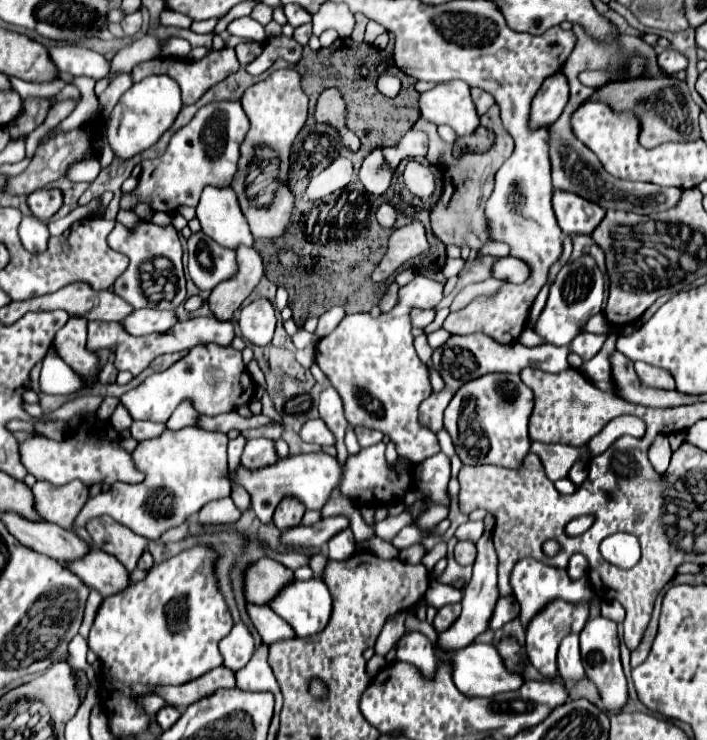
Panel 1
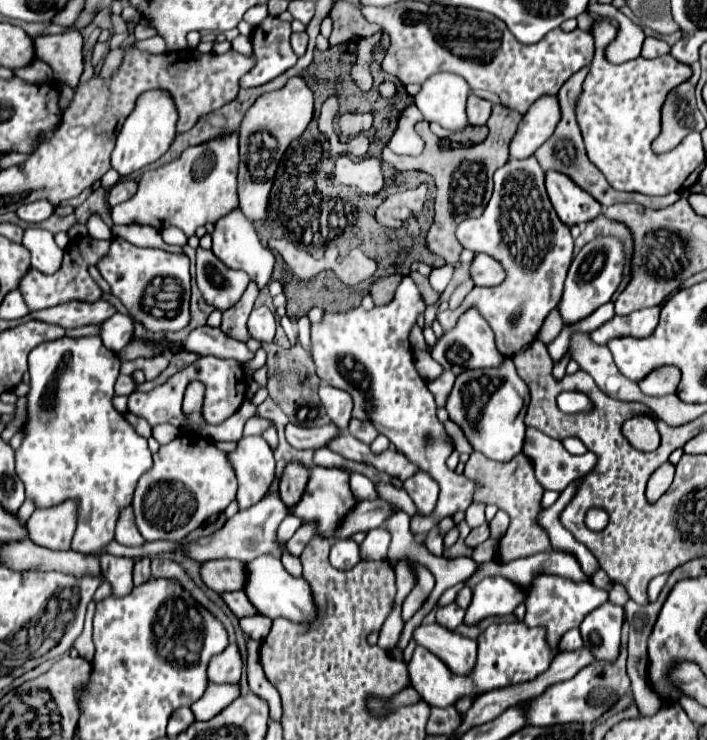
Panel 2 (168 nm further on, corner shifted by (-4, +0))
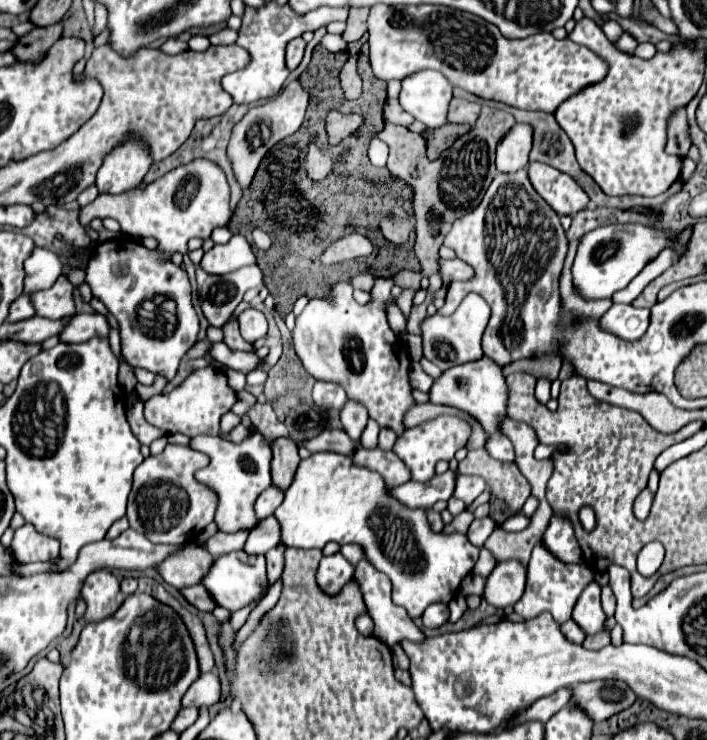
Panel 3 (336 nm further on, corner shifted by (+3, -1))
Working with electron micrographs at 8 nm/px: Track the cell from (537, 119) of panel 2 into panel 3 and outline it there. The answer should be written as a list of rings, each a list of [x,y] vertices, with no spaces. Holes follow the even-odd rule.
[[[516,124],[504,140],[500,140],[496,150],[498,172],[512,174],[528,166],[528,154],[532,148],[532,128],[528,124]]]

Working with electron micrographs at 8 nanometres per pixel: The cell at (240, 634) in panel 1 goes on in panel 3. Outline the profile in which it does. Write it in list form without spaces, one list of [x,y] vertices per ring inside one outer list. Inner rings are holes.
[[[214,672],[202,674],[192,688],[182,698],[182,708],[196,706],[196,708],[208,708],[220,700],[220,680]]]

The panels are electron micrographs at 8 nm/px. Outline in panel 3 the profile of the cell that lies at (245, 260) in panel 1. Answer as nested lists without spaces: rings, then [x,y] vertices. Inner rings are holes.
[[[230,320],[226,322],[226,326],[222,328],[224,330],[224,342],[232,348],[232,350],[244,350],[244,352],[254,352],[254,346],[248,344],[240,332],[238,332],[238,322],[236,320]]]

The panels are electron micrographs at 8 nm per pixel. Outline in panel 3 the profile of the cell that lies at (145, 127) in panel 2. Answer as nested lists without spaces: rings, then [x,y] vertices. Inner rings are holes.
[[[132,138],[106,156],[96,176],[96,188],[102,194],[124,194],[136,190],[150,166],[152,158],[148,156],[146,144]]]

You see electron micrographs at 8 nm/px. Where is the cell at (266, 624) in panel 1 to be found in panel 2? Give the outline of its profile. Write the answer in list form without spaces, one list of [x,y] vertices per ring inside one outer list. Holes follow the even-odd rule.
[[[235,591],[235,593],[223,593],[223,599],[225,603],[229,605],[229,609],[239,617],[253,617],[253,615],[259,615],[259,611],[255,609],[255,605],[247,599],[247,595],[243,591]]]

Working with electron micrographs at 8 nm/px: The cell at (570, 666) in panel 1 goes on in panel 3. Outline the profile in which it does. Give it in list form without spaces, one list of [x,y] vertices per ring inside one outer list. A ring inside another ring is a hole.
[[[568,620],[568,622],[564,622],[564,624],[562,624],[562,634],[564,634],[568,640],[576,642],[576,644],[582,644],[582,642],[584,642],[584,638],[586,638],[584,630],[582,630],[574,620]]]

